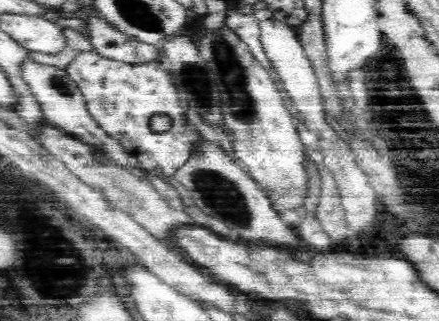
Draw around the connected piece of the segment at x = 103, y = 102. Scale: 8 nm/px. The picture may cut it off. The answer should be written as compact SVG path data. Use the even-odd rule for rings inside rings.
M95 49L81 52L66 68L85 95L91 116L111 136L123 140L125 148L137 155L143 168L158 170L163 176L174 174L190 156L193 129L185 123L185 112L170 80L171 73L165 68L108 59ZM154 116L169 118L169 128L153 130L150 124Z

